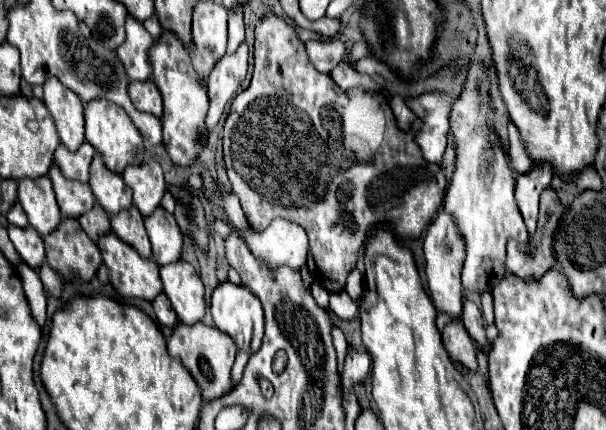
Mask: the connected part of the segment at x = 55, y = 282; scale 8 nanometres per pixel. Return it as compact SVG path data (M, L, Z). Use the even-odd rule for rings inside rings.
M42 264L42 268L38 270L38 276L40 280L44 282L44 290L48 294L54 294L54 296L60 296L60 286L62 286L62 278L58 276L58 272L54 272L48 264Z

